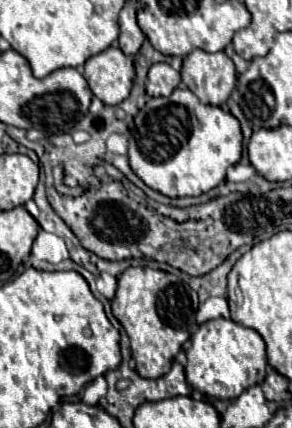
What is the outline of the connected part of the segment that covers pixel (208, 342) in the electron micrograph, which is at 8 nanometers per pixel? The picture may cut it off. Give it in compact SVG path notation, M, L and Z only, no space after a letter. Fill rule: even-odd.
M227 295L224 297L212 296L208 297L206 301L199 301L195 320L198 329L190 337L190 347L186 351L188 365L184 367L186 381L190 387L198 389L200 393L204 393L208 397L232 401L248 387L264 381L266 345L254 329L248 329L248 327L232 321ZM210 319L214 319L214 321L210 321Z

